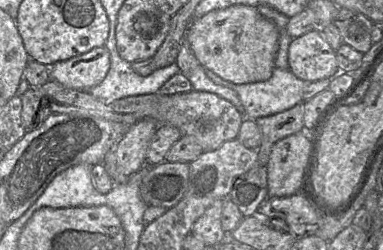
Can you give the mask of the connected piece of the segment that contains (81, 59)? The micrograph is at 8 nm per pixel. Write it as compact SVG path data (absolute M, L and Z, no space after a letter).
M105 46L68 60L58 61L48 66L50 79L65 88L85 91L100 84L110 68L110 56Z

